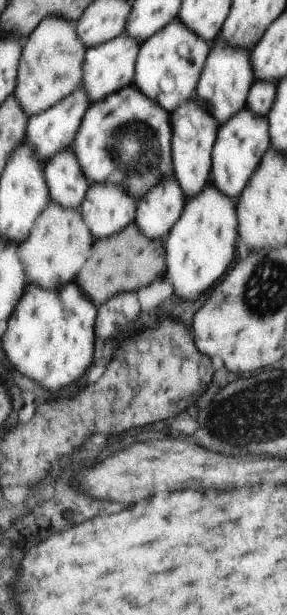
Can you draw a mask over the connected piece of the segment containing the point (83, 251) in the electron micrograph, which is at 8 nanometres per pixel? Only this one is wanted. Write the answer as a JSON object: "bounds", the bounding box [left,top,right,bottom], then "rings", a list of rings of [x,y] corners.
{"bounds":[19,201,94,290],"rings":[[[51,201],[37,218],[28,240],[19,246],[27,284],[36,284],[46,290],[50,290],[50,286],[52,290],[60,290],[68,282],[74,282],[82,270],[82,264],[86,264],[92,254],[94,240],[94,234],[90,234],[80,209],[64,208],[58,202]]]}

